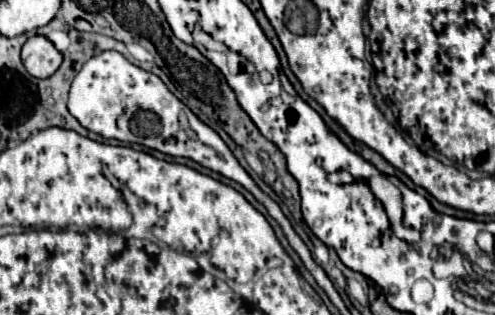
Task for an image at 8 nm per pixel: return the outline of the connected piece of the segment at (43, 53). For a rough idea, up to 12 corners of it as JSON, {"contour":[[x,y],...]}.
{"contour":[[31,36],[21,50],[27,72],[49,78],[61,66],[61,52]]}

